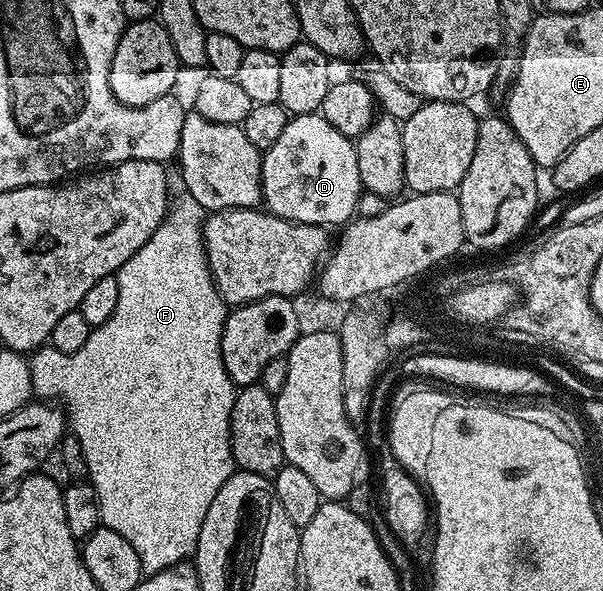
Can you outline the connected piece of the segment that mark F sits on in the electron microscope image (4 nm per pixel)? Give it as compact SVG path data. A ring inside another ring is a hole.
M182 192L180 196L172 198L169 211L159 223L155 235L151 235L151 239L147 239L147 243L143 243L143 247L139 247L139 251L135 251L135 255L131 255L131 259L127 259L127 263L123 263L123 267L117 270L115 276L119 283L119 303L115 303L111 319L107 319L107 323L102 325L92 326L87 335L87 343L83 343L79 351L57 353L57 361L40 361L37 355L29 357L34 394L41 399L52 399L63 406L68 428L72 436L77 438L81 453L85 456L87 481L97 493L100 524L115 531L115 535L123 535L123 539L127 539L127 543L135 547L135 555L139 555L141 571L145 575L158 573L181 561L189 561L196 554L203 519L207 519L207 511L211 508L215 495L219 495L219 487L223 487L223 483L227 483L227 479L235 471L229 420L231 407L237 398L237 389L227 375L227 367L223 367L221 354L227 306L215 287L205 254L203 229L207 210L199 207L199 203L195 203L189 193Z

